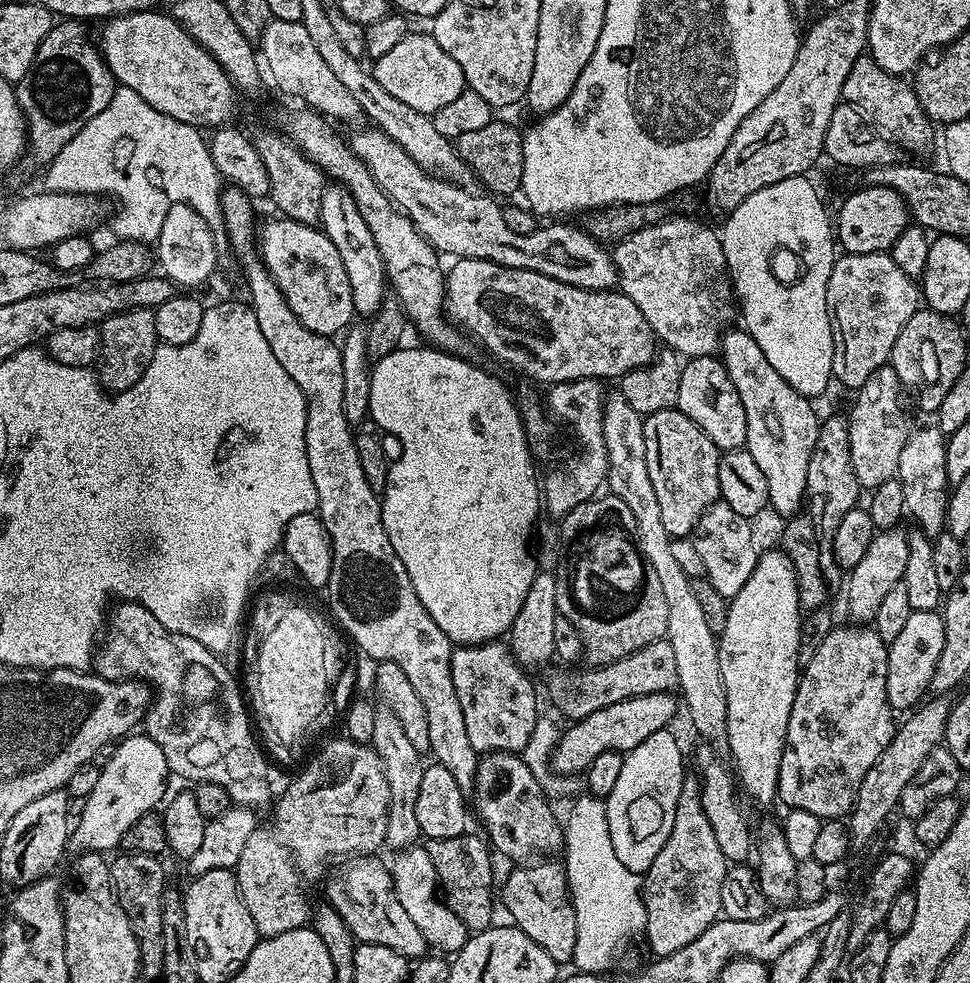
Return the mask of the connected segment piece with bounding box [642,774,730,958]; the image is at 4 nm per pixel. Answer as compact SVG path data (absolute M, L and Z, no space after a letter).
M685 775L682 794L674 814L674 830L666 838L666 846L658 850L658 858L650 862L642 876L644 909L648 915L642 931L648 935L648 948L653 957L669 956L694 942L721 915L722 878L726 878L730 862L722 854L714 829L702 810L700 782L695 775Z

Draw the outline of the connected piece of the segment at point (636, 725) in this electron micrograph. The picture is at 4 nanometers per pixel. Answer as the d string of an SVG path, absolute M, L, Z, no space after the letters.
M672 692L646 694L638 698L626 698L626 702L614 702L614 706L602 706L602 710L594 710L584 720L577 720L564 728L556 748L552 751L551 771L563 776L575 776L587 773L590 762L598 758L598 754L607 752L628 753L641 742L646 742L650 734L658 734L658 730L668 728L676 716L678 700Z

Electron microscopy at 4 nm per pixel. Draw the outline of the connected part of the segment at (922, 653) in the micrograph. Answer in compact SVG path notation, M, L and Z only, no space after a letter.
M939 611L912 612L910 619L898 633L898 638L894 638L894 642L888 645L886 694L890 706L897 713L907 713L925 699L924 691L927 693L931 689L938 658L942 658L942 646L945 642L944 618Z

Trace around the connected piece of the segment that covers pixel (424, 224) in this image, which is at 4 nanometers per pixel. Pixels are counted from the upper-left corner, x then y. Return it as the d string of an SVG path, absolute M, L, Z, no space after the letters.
M367 126L361 132L356 132L350 137L351 148L362 160L362 162L370 170L370 174L374 178L374 182L378 182L380 189L392 200L392 203L396 205L400 211L404 212L408 216L410 222L414 224L416 229L424 235L424 237L432 243L432 247L436 249L437 253L445 254L449 252L452 258L463 258L466 260L489 260L494 262L498 266L510 266L511 268L517 268L518 270L534 270L538 274L546 274L550 278L558 278L558 282L566 282L570 286L578 286L579 288L589 288L595 292L603 292L605 290L612 290L617 287L618 273L616 271L616 262L613 253L609 251L605 245L600 241L595 240L589 232L584 231L583 227L577 226L576 228L572 224L560 224L564 222L548 222L545 226L538 226L534 230L534 234L514 234L506 226L506 222L502 222L502 207L491 195L485 194L483 191L476 192L472 188L459 188L457 184L451 184L449 180L443 180L441 176L434 176L430 172L424 172L422 166L414 162L414 158L410 158L410 154L406 154L406 150L402 150L402 146L398 146L398 142L394 142L394 138L390 138L386 133L381 132L379 128L375 126Z

